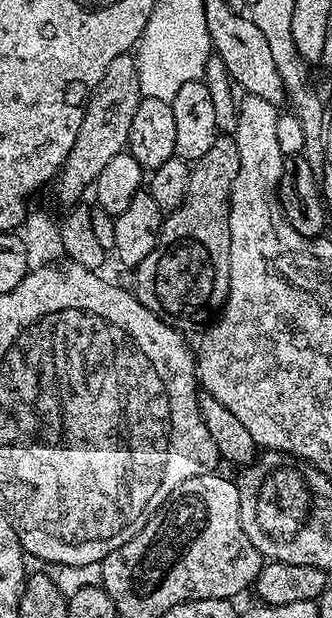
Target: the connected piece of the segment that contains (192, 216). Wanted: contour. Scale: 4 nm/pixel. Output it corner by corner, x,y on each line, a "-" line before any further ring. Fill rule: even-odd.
217,136
214,144
210,144
210,149
206,152
206,156
202,156
196,162
191,163
188,172
188,183
186,184
186,192
184,199
180,201
177,209
171,211
160,223
160,235
154,244
154,252
150,252
150,256
146,256
146,260
142,260
134,268
136,274
136,286
134,285
134,293
146,308
150,308
150,312
154,312
167,326
181,332
189,332
195,326
204,328
213,321
214,315
223,307
224,301
228,298
228,285
230,284
230,204
232,203
232,185
238,176
242,165
242,156
238,152
238,144
235,137

